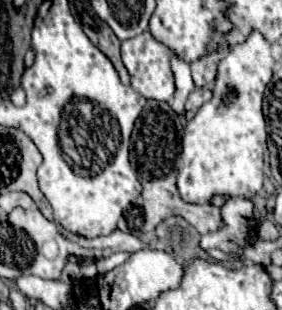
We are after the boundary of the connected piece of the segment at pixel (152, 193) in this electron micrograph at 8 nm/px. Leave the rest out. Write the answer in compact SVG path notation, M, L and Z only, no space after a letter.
M147 101L143 113L135 121L133 135L131 135L131 149L129 159L131 165L137 169L137 175L141 179L143 191L139 197L139 203L123 211L123 217L119 219L117 227L125 233L131 233L135 237L145 237L155 231L155 227L169 215L181 215L185 217L201 235L217 231L221 227L221 209L213 205L187 205L175 187L177 169L175 169L175 155L179 151L179 139L183 133L183 123L179 115L161 101Z

